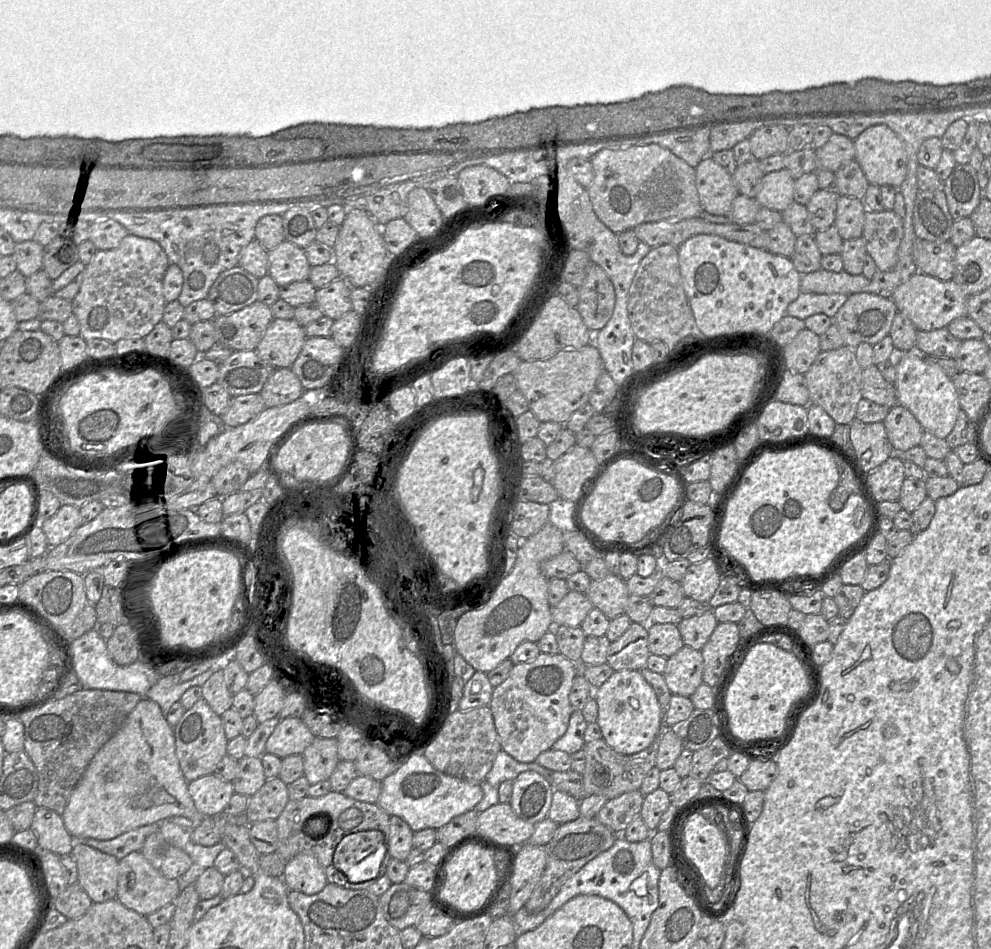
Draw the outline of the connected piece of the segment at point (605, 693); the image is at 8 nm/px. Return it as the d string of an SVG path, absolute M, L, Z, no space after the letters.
M617 670L597 689L594 697L598 704L597 723L602 738L616 752L635 754L646 749L662 733L662 708L653 687L640 670Z

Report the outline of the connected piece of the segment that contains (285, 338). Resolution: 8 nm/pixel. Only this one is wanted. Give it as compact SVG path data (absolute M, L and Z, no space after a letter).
M274 318L255 351L274 368L291 367L307 336L304 326L293 319Z

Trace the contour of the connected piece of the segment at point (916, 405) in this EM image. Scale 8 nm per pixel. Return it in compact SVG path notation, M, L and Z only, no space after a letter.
M917 351L906 352L895 367L894 382L898 404L907 408L925 432L945 439L953 430L959 411L959 398L952 378L936 364L928 361L927 355Z

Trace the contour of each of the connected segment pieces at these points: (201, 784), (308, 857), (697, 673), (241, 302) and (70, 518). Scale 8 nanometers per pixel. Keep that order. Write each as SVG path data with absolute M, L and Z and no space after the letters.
M215 773L189 782L188 791L195 807L204 817L221 813L235 793L232 782Z
M300 853L286 862L282 876L289 891L306 895L319 893L328 883L318 860L311 854Z
M684 645L667 658L663 676L672 694L690 697L703 683L701 651Z
M237 265L217 277L207 299L214 305L216 314L226 315L239 311L258 300L259 280Z
M61 505L52 517L41 522L49 547L64 543L80 525L79 508L73 505Z

